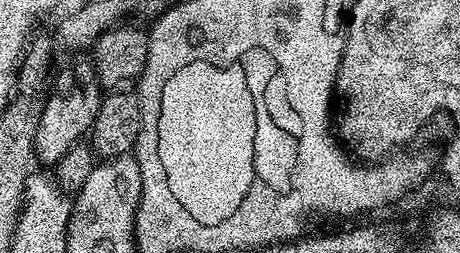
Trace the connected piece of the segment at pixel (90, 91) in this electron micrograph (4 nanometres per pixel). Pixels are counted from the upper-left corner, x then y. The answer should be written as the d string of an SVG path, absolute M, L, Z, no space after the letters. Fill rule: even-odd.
M75 56L71 66L63 66L59 75L54 75L53 85L43 103L43 114L35 133L34 157L48 164L54 164L69 152L69 148L80 145L82 136L90 135L91 125L97 120L97 112L103 103L104 87L95 75L95 67L83 56ZM55 82L55 87L54 86ZM51 94L51 95L50 95Z

